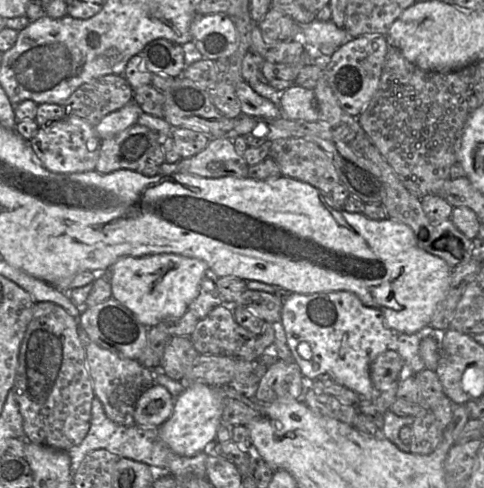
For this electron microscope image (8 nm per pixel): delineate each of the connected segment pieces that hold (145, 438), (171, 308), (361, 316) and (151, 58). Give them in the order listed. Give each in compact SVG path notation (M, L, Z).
M95 396L91 406L90 428L83 441L68 451L71 459L71 471L77 471L85 456L94 450L106 449L120 457L145 463L151 467L166 467L166 457L174 453L160 439L158 427L142 427L141 425L124 426L112 421L105 413L100 400Z
M173 253L127 256L118 259L110 269L112 298L127 307L141 324L150 328L166 319L178 319L198 296L200 283L208 276L207 264L200 259Z
M329 291L319 292L314 294L300 294L300 293L288 293L283 300L282 312L281 312L281 324L285 331L286 344L289 347L294 361L298 365L303 377L307 384L319 376L329 376L337 383L349 388L360 396L360 399L376 399L380 392L377 391L370 378L370 365L371 363L383 352L388 350L388 344L391 341L392 336L395 334L385 324L382 312L379 309L365 306L361 300L353 293L348 291Z
M163 38L148 43L140 54L152 74L177 78L186 68L182 45Z

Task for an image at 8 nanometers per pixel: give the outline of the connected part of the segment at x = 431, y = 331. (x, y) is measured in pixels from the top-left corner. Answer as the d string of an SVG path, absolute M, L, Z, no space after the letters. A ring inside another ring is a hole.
M430 325L413 334L397 334L397 352L406 364L406 372L416 374L425 369L425 364L419 354L419 345L422 339L435 337L440 344L442 331L436 330Z

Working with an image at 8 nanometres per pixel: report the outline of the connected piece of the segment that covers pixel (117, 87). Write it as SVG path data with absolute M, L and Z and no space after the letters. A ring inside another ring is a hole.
M105 75L79 86L67 99L66 115L79 117L96 126L106 115L122 108L133 99L133 89L123 75Z

